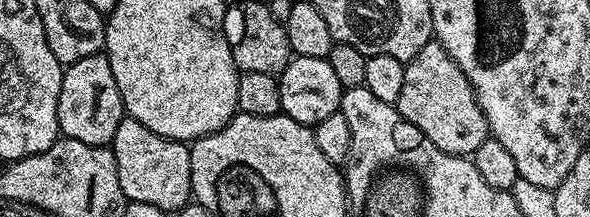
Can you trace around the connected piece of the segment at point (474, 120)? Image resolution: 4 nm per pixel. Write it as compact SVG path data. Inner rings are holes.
M430 42L419 50L415 59L408 61L403 74L403 91L396 102L396 110L402 120L411 122L439 150L452 156L472 157L483 142L490 139L489 123L473 93L467 74L455 66L455 62L443 50L443 46Z

